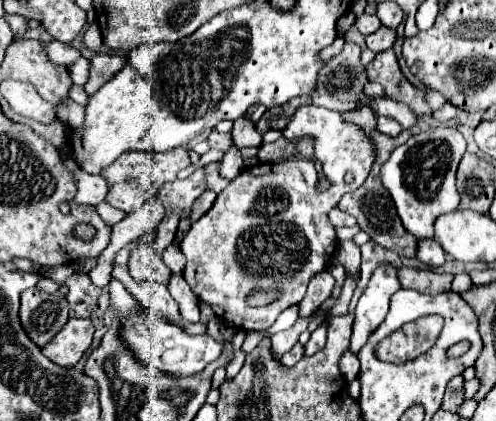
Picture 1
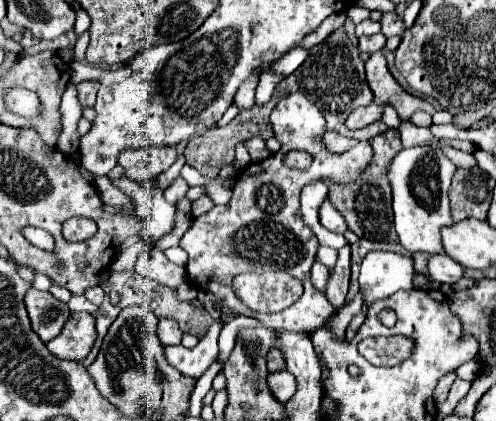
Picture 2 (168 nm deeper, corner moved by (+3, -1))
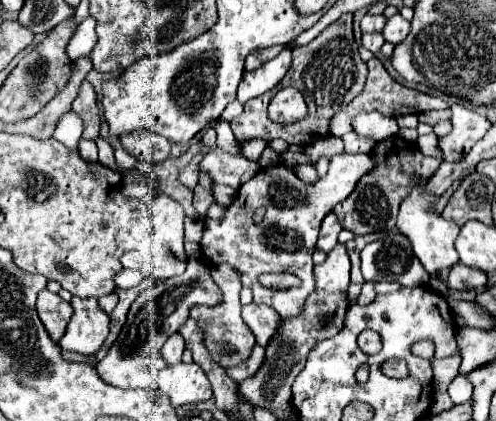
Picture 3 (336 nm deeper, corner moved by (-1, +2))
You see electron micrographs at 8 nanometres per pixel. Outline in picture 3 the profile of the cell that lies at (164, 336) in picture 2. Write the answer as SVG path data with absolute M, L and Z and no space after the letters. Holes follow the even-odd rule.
M173 333L163 345L163 357L165 357L167 365L173 365L173 363L181 361L183 349L185 349L185 341L183 341L181 333Z

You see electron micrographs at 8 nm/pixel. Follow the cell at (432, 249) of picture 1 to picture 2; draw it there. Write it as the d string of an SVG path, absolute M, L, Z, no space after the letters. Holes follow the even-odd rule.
M447 254L441 256L431 256L429 258L429 274L433 280L443 282L443 284L455 284L463 276L463 266L451 260Z

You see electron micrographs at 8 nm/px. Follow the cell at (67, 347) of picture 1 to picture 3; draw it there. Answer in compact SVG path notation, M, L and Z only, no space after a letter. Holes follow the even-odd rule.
M73 297L71 307L75 313L65 335L59 339L59 347L81 355L95 355L109 333L109 315L103 313L103 309L97 305L97 299L93 297Z

